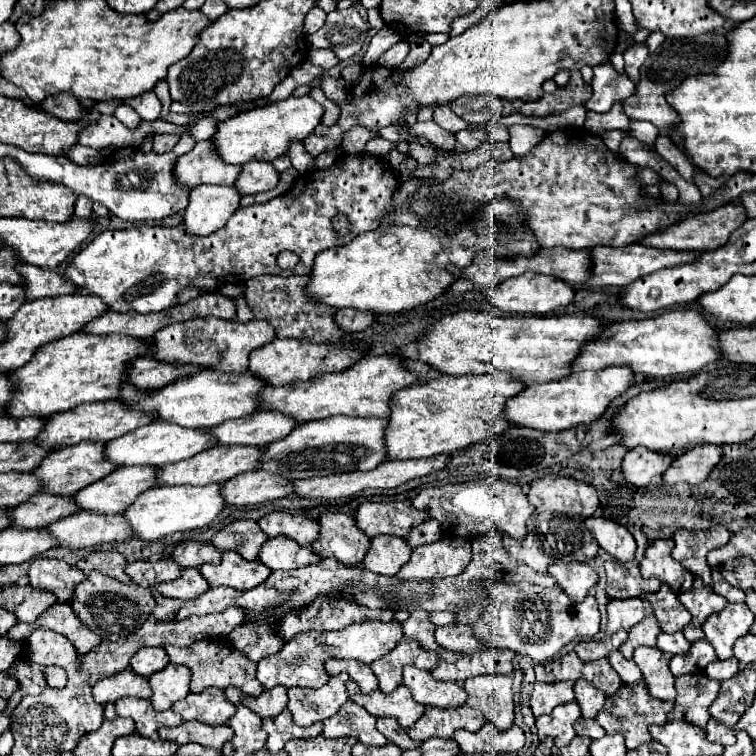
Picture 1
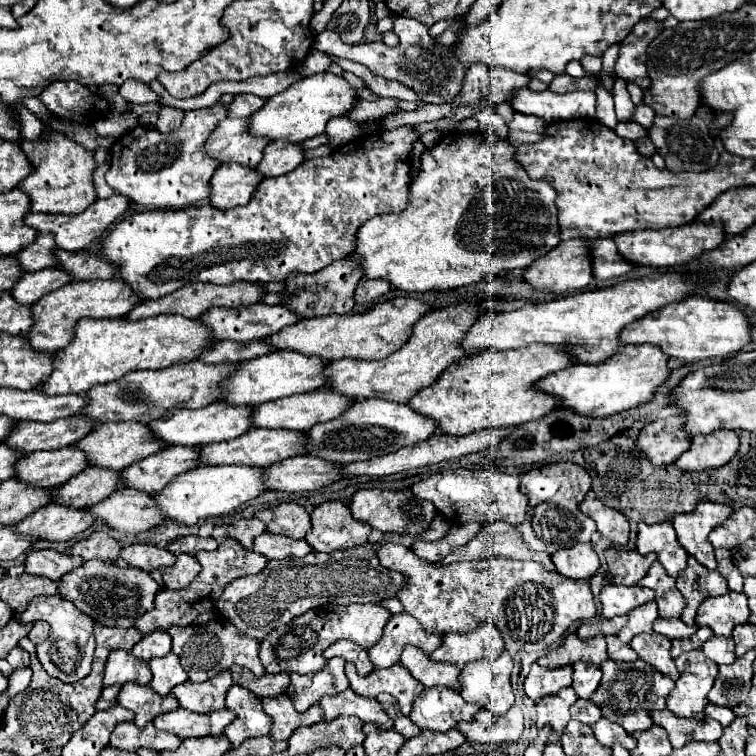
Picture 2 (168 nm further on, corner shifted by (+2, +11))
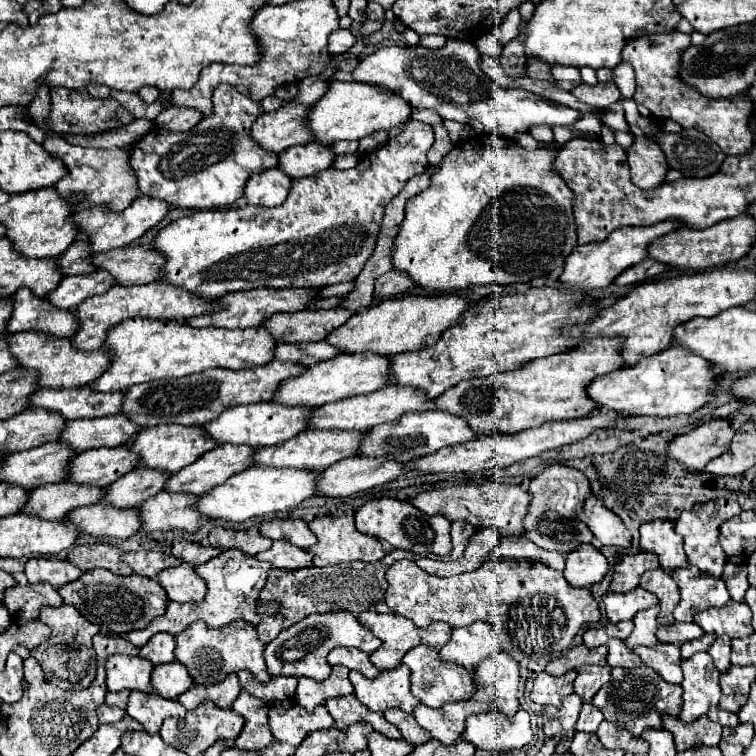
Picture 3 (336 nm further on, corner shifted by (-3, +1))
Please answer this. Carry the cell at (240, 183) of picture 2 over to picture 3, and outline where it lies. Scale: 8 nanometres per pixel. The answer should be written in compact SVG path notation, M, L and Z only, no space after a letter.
M278 168L262 170L246 180L242 202L252 206L274 208L286 200L288 190L290 190L290 178L282 170Z

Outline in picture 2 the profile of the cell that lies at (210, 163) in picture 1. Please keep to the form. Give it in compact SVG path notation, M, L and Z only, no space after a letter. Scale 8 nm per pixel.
M225 118L205 142L205 152L219 162L239 162L255 168L269 142L251 136L245 118Z

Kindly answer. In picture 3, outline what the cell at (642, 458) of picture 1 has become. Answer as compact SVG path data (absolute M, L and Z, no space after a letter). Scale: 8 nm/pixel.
M710 420L696 426L692 432L674 436L666 444L666 452L668 458L700 472L712 458L720 456L728 448L732 434L734 430L726 420Z

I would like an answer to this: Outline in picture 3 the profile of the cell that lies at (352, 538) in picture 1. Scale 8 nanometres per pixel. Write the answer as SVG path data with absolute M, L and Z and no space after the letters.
M318 516L310 522L310 530L316 534L318 542L310 546L310 554L314 556L316 566L330 566L330 564L342 564L342 562L352 562L352 560L364 560L364 562L376 562L380 560L386 552L376 538L368 538L360 534L354 528L354 518L352 516Z

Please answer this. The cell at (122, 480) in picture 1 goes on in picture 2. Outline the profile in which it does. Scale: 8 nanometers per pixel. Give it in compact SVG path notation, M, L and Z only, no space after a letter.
M167 448L165 452L153 454L123 470L121 488L137 488L147 494L157 494L175 476L197 468L199 464L195 464L195 456L199 456L199 448Z

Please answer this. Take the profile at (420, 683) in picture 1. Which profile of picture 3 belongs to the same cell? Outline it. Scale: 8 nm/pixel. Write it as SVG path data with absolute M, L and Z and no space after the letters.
M416 646L412 650L408 650L408 654L402 660L412 676L412 694L416 698L420 698L422 704L430 706L430 708L440 708L446 702L458 702L458 700L470 700L476 686L472 682L472 674L466 668L460 668L452 662L442 662L438 658L438 650L430 648L430 646Z

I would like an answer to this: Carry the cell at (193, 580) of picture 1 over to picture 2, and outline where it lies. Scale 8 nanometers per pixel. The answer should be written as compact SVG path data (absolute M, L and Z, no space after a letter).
M179 554L177 562L171 568L159 568L151 572L151 578L159 584L161 590L181 590L189 586L201 572L201 564L189 556L189 554Z

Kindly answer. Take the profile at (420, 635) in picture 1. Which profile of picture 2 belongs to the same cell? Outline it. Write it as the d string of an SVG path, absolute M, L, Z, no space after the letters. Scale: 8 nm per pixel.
M383 544L377 550L377 556L381 564L389 570L401 572L407 582L401 586L397 598L401 600L405 612L409 612L413 618L419 620L427 632L469 632L471 628L491 622L495 628L499 628L505 650L525 650L525 652L537 652L545 650L549 644L557 642L565 634L565 630L575 620L589 620L595 616L597 606L589 588L587 580L569 580L563 578L557 572L545 570L539 562L521 562L501 556L491 556L477 562L455 562L449 566L435 566L431 562L421 560L415 556L409 548L401 544Z

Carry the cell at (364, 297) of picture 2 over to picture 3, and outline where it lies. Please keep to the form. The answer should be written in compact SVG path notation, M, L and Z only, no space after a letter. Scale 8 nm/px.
M390 270L388 274L382 274L376 284L374 284L374 298L384 300L384 298L396 298L402 296L408 288L412 286L412 280L396 270Z

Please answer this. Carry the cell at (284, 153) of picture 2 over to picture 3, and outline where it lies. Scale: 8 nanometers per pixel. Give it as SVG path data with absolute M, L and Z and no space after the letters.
M308 142L284 150L278 156L278 168L290 178L304 178L304 176L314 176L332 166L334 158L336 156L328 146Z

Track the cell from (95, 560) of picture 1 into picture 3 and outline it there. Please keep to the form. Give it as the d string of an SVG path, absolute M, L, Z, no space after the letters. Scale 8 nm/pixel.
M82 544L70 550L68 562L78 566L82 572L92 568L106 568L114 574L130 576L132 570L122 562L122 552L112 544Z

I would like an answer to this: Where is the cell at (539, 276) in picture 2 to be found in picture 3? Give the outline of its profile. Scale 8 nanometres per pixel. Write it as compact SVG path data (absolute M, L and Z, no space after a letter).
M662 222L662 224L648 226L648 228L646 226L638 226L638 228L626 226L626 228L614 230L604 242L574 246L572 254L566 258L566 264L564 264L564 270L558 278L558 282L564 286L574 286L574 288L584 288L584 290L586 288L606 288L616 278L616 274L620 274L620 270L626 270L628 266L646 258L646 248L650 242L654 242L662 234L668 234L676 228L678 228L676 222Z

